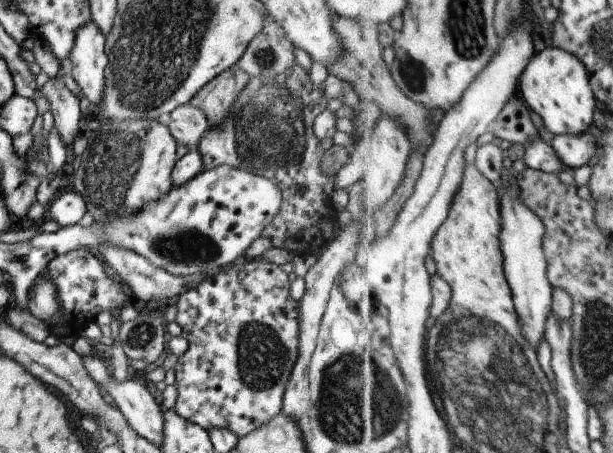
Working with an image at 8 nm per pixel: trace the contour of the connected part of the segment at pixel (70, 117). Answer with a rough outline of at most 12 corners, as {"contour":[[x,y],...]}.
{"contour":[[47,79],[53,127],[69,144],[83,132],[78,98],[63,81]]}

